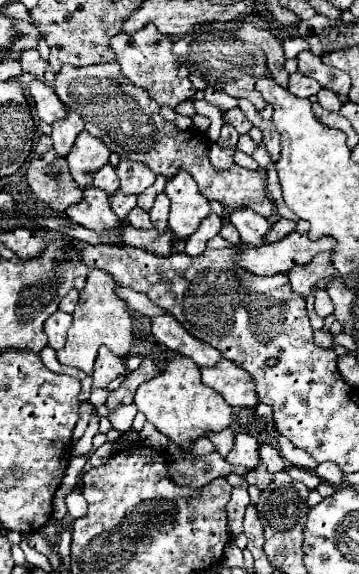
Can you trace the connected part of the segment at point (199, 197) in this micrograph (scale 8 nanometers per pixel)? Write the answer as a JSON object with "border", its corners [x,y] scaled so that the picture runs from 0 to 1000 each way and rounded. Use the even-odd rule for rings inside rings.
{"border":[[[501,294],[485,308],[462,315],[457,336],[474,347],[474,378],[468,378],[468,399],[501,413],[518,416],[535,409],[557,385],[585,371],[579,347],[552,333],[546,315],[524,305],[524,298]]]}

